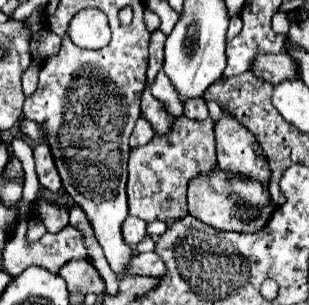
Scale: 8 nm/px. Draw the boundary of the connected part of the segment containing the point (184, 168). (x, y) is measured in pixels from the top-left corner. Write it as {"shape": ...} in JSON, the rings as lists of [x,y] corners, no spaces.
{"shape":[[[187,116],[173,118],[173,130],[169,134],[155,134],[145,146],[133,148],[128,159],[127,196],[129,196],[129,214],[145,222],[177,222],[187,216],[187,186],[189,180],[197,176],[207,176],[217,168],[215,156],[215,134],[213,120],[189,120]]]}

